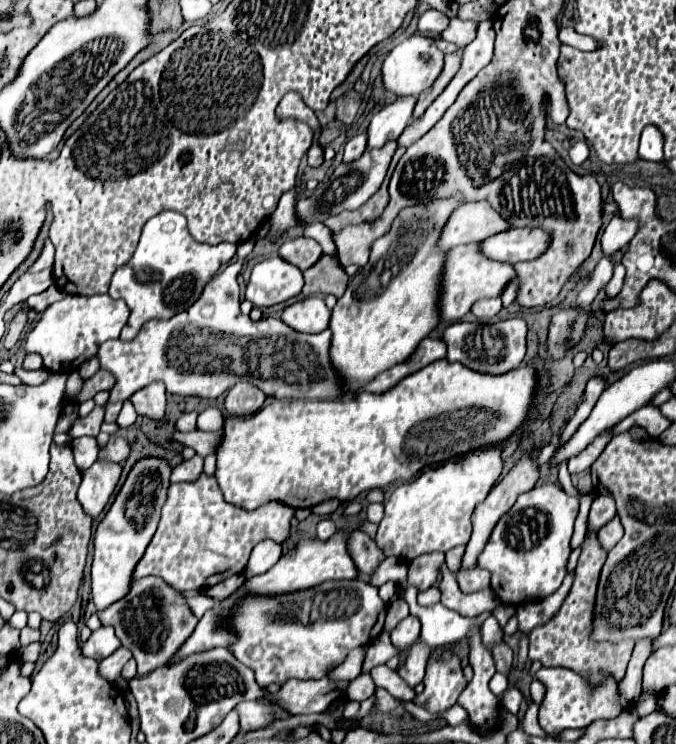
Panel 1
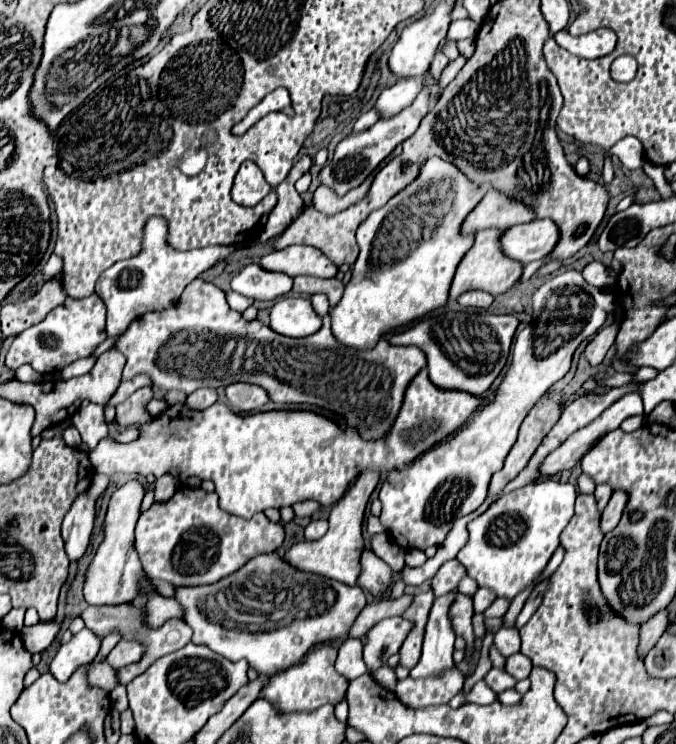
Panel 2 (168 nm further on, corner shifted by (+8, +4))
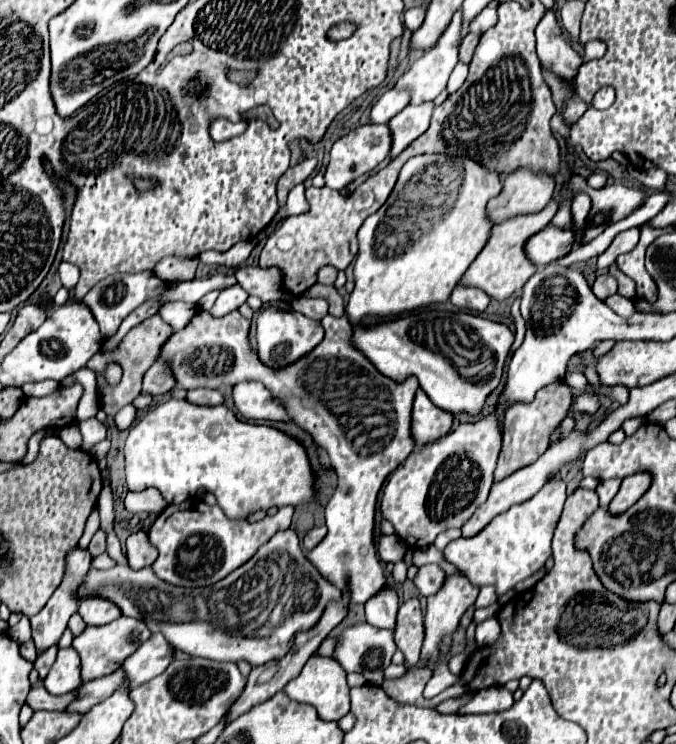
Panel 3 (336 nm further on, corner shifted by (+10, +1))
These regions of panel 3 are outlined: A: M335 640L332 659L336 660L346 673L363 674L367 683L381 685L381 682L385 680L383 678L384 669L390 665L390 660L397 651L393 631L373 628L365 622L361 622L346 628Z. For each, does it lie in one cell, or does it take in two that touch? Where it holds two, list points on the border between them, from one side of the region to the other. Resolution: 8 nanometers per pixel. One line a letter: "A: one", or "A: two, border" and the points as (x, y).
A: one

